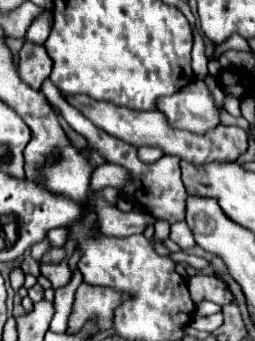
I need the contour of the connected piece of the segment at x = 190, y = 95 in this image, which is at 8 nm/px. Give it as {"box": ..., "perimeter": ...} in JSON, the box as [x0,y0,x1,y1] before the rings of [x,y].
{"box":[155,78,221,134],"perimeter":[[[197,78],[185,90],[173,96],[161,96],[155,110],[163,112],[173,128],[189,130],[195,134],[205,134],[221,124],[219,106],[215,104],[203,78]]]}

